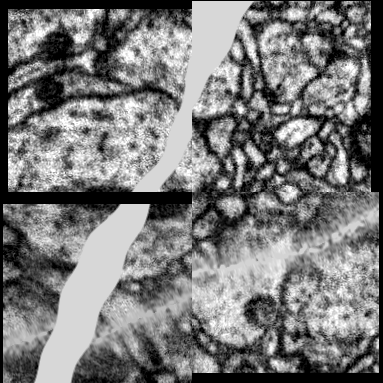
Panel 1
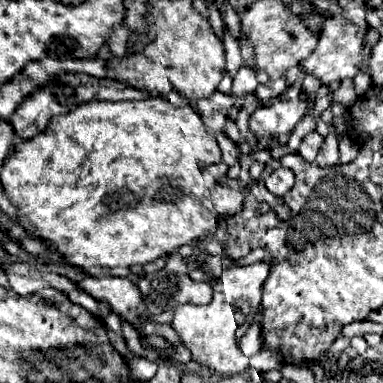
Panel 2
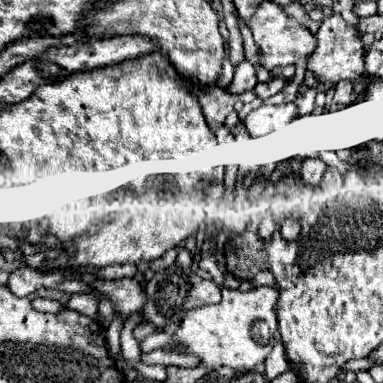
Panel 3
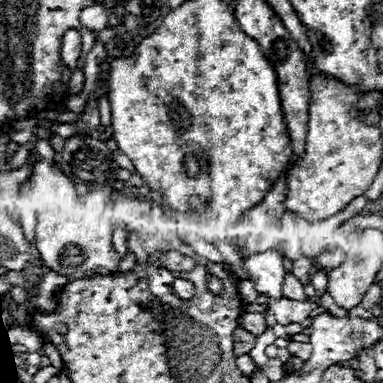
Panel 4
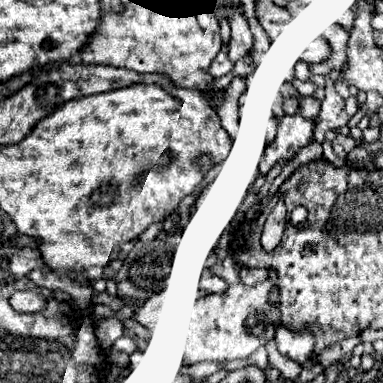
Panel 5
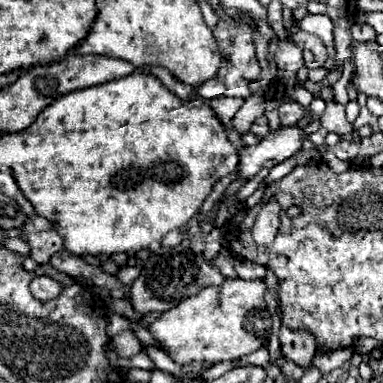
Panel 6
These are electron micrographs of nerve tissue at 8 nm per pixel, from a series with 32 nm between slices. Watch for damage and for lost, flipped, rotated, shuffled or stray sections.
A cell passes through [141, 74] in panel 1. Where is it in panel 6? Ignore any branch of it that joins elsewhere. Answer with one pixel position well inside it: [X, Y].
[149, 24]

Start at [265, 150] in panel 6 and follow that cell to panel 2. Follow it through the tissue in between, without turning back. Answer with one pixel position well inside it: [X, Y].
[279, 119]

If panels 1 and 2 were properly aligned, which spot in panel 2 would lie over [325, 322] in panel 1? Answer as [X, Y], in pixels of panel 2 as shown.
[300, 314]

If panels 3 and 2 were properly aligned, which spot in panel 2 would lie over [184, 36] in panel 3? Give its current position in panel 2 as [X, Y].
[179, 56]

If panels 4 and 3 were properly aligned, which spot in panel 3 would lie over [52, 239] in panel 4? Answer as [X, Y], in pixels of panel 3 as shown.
[244, 351]

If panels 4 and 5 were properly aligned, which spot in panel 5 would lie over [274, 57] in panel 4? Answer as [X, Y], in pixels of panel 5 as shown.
[52, 103]

